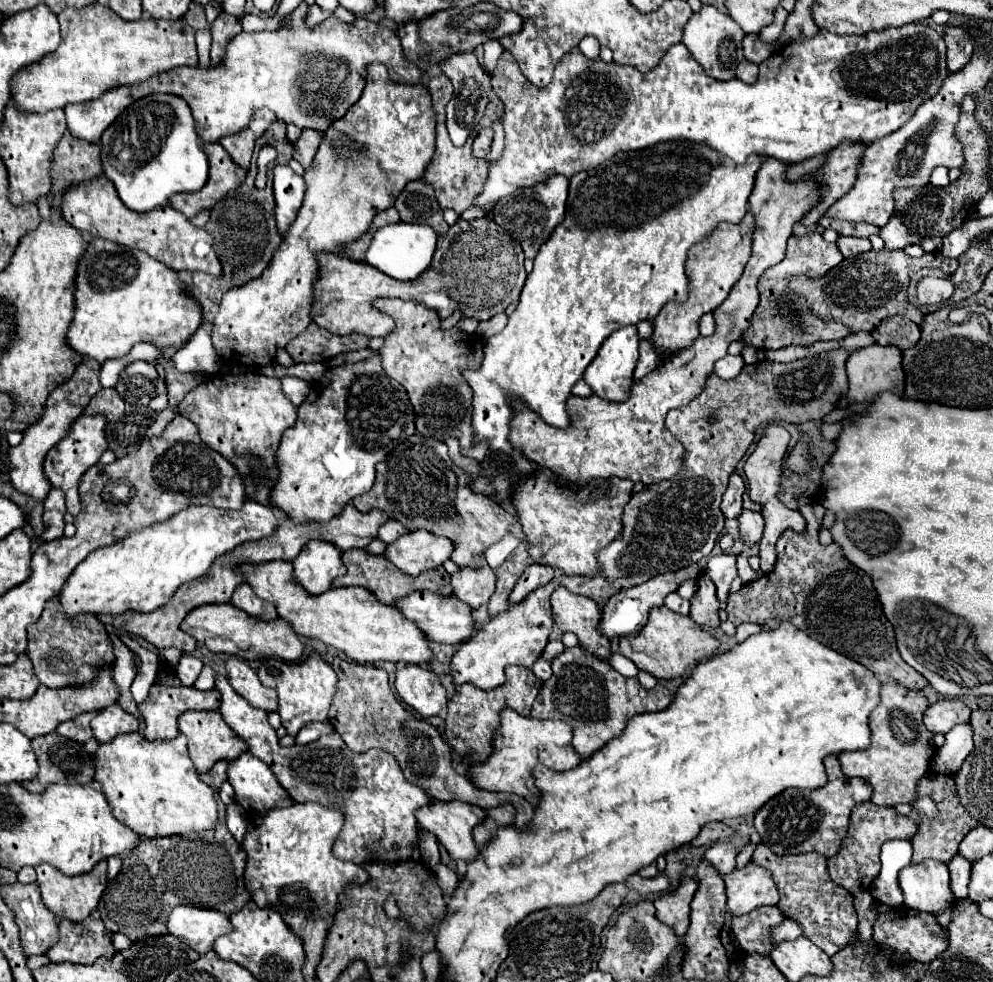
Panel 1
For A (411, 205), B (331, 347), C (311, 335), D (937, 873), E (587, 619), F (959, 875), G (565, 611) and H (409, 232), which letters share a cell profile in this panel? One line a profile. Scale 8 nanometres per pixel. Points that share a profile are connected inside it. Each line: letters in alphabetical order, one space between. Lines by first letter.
A
B C
D
E G
F
H

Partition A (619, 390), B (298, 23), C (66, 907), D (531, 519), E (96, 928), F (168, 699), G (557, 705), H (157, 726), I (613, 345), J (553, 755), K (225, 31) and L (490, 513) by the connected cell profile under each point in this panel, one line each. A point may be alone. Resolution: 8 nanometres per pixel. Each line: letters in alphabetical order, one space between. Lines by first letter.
A I
B
C
D
E
F H
G
J
K
L

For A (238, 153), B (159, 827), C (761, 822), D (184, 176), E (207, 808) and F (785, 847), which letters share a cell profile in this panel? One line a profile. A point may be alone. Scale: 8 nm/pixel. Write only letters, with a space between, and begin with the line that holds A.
A
B E
C F
D

